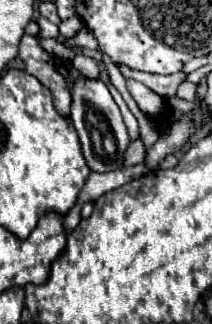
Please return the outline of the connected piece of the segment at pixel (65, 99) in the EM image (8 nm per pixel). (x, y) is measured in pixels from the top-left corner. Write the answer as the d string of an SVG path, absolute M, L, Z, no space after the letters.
M23 35L19 43L19 59L25 63L25 73L37 77L53 95L53 105L61 117L71 115L71 93L67 79L57 71L57 59L47 53L39 39L33 35Z

